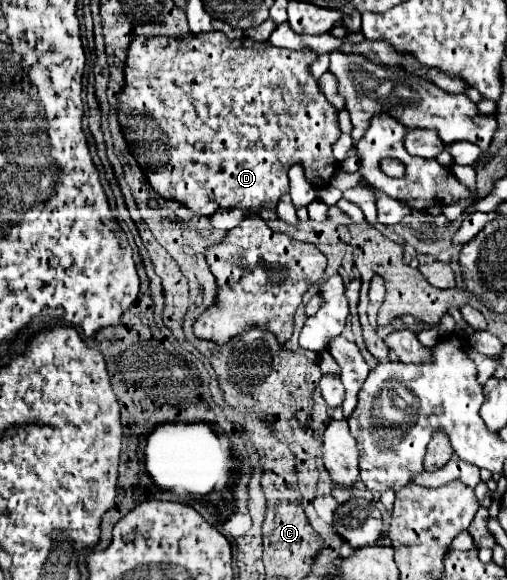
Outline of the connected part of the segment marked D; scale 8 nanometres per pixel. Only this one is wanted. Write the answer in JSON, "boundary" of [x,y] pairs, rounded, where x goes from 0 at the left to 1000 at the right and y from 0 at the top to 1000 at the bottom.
{"boundary":[[[412,53],[412,57],[404,57],[404,60],[369,60],[369,64],[349,64],[349,67],[341,67],[341,64],[278,64],[278,60],[262,64],[262,71],[258,71],[258,78],[254,78],[254,88],[250,88],[247,157],[235,164],[235,212],[239,212],[239,222],[243,222],[243,229],[247,229],[247,240],[250,240],[250,247],[254,247],[254,257],[258,257],[258,264],[262,264],[262,271],[266,271],[270,281],[290,295],[290,309],[294,309],[298,322],[306,326],[306,333],[314,333],[314,336],[325,340],[325,343],[345,343],[345,347],[353,347],[353,350],[377,357],[381,364],[389,364],[389,367],[396,367],[396,371],[420,371],[420,367],[432,364],[432,360],[460,360],[460,357],[483,357],[483,360],[499,360],[503,367],[511,367],[511,357],[542,357],[546,347],[554,343],[554,336],[570,333],[566,295],[570,295],[570,288],[582,284],[582,281],[594,281],[594,284],[602,288],[602,302],[606,302],[606,309],[613,312],[617,322],[645,322],[645,319],[649,319],[649,309],[657,305],[657,298],[661,298],[665,288],[669,288],[665,278],[661,278],[661,271],[657,271],[657,264],[653,264],[653,253],[657,253],[657,247],[673,236],[673,222],[669,222],[669,212],[665,212],[665,191],[657,188],[657,181],[649,181],[649,174],[641,174],[641,164],[625,153],[625,140],[621,140],[621,136],[613,133],[613,126],[609,126],[609,112],[621,105],[621,98],[625,98],[625,95],[621,95],[617,88],[609,88],[609,84],[590,84],[590,88],[550,84],[550,81],[538,81],[535,74],[507,74],[507,71],[495,71],[495,67],[483,67],[483,71],[479,71],[479,67],[464,67],[464,71],[456,71],[456,67],[448,67],[444,57],[428,57],[428,53]]]}

